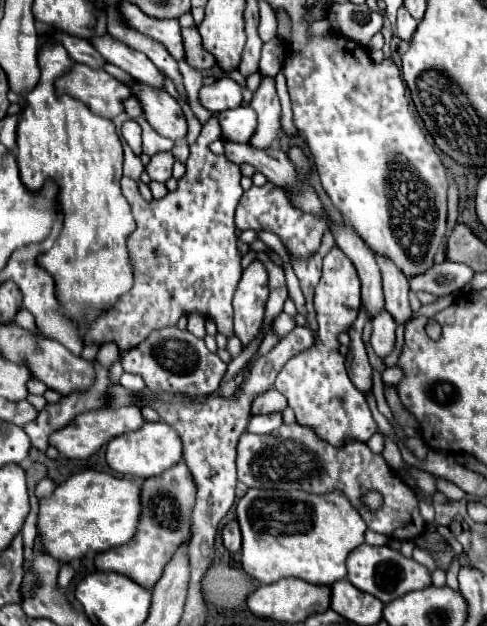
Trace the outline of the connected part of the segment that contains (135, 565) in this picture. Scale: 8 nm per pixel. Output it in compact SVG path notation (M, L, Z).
M175 464L167 472L147 478L141 484L141 500L143 500L143 516L139 522L139 530L129 544L111 548L109 552L101 552L95 556L95 568L105 572L119 572L131 580L135 580L143 588L153 588L153 584L161 578L169 556L173 556L177 544L191 536L191 510L195 500L195 484L189 476L185 464Z

